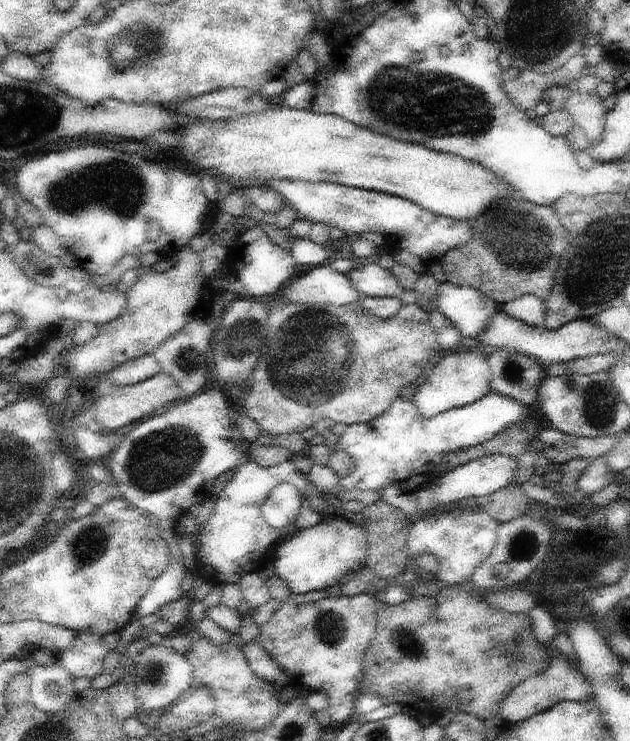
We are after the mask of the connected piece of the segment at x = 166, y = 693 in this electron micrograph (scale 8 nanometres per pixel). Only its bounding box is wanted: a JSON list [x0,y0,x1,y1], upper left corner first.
[132,644,195,713]

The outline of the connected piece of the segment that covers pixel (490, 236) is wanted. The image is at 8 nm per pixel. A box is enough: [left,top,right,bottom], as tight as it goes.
[441,198,568,303]

